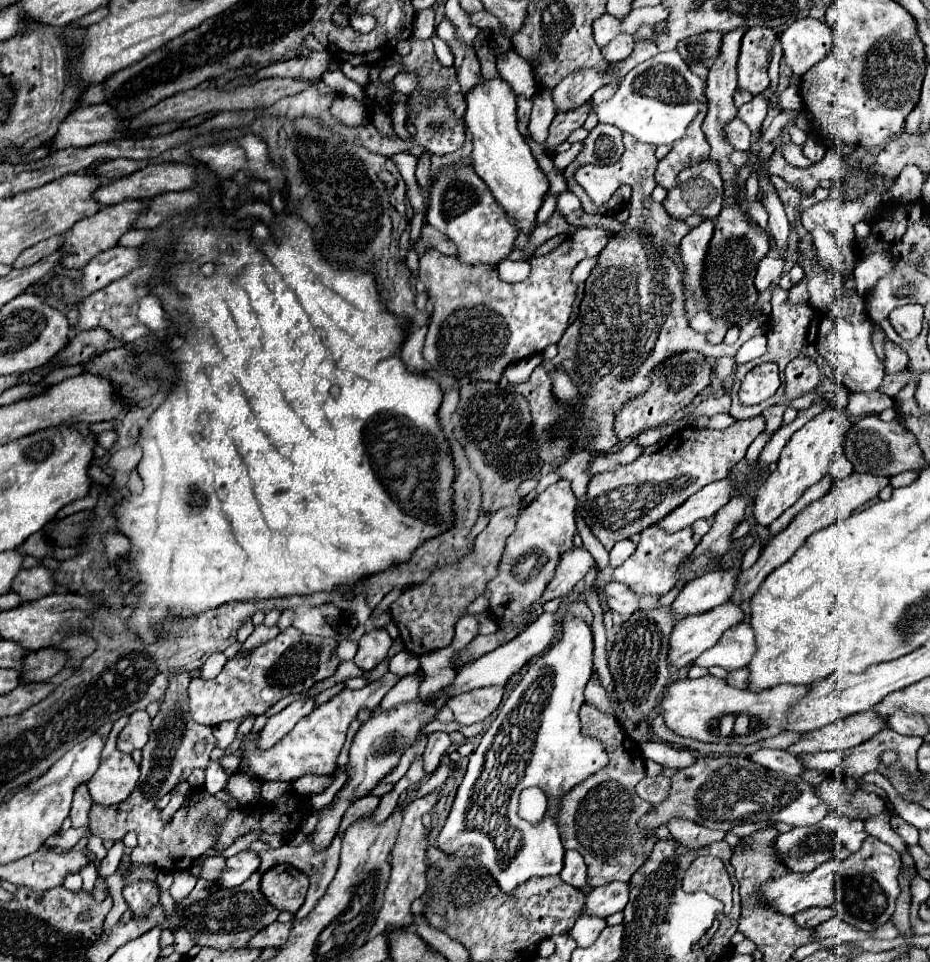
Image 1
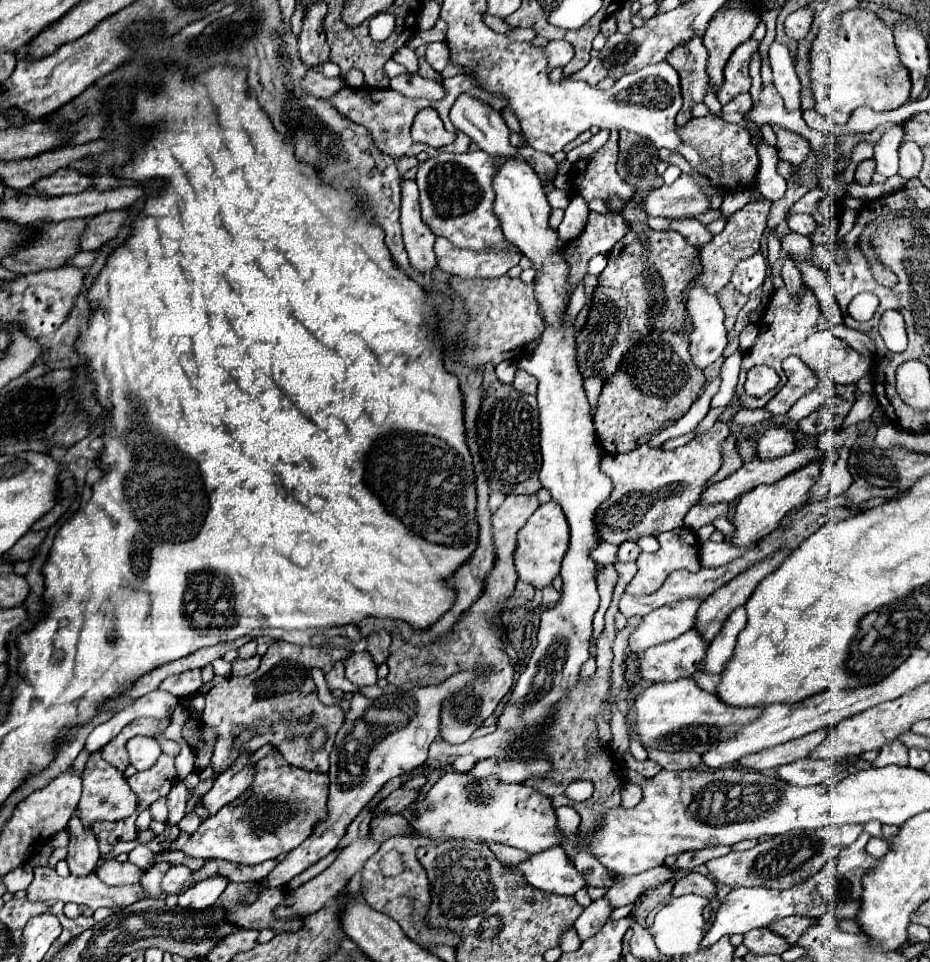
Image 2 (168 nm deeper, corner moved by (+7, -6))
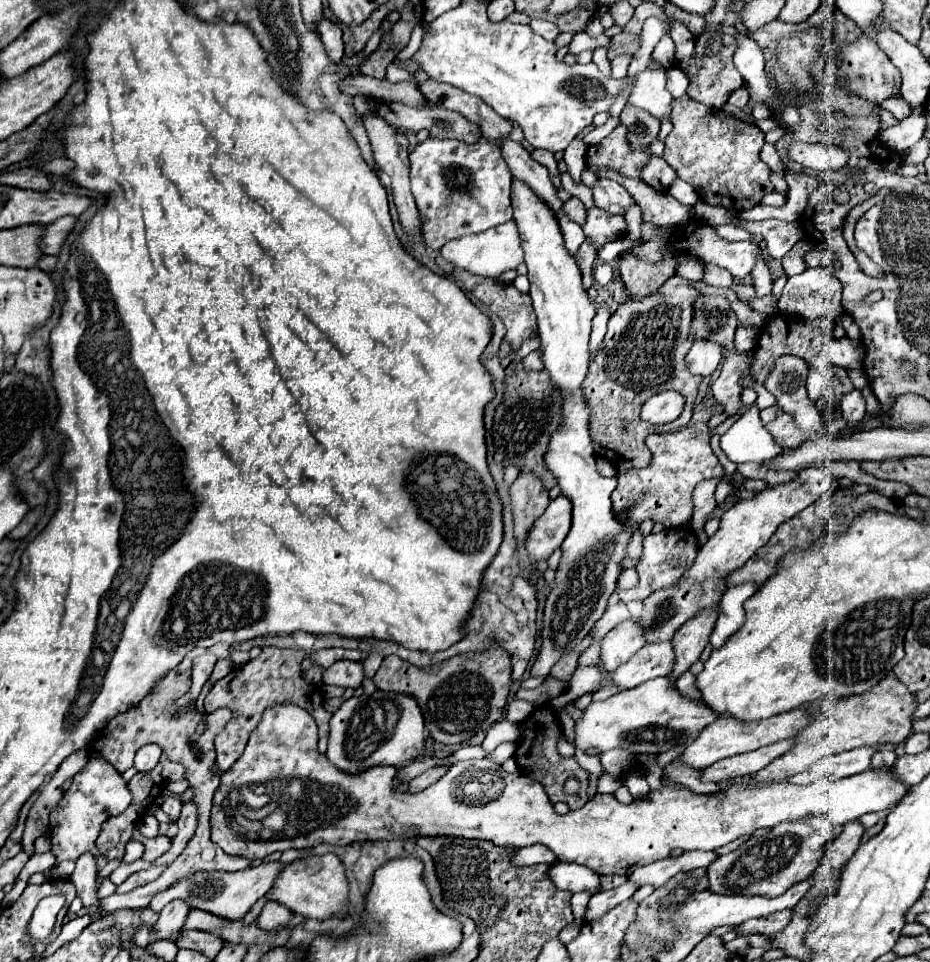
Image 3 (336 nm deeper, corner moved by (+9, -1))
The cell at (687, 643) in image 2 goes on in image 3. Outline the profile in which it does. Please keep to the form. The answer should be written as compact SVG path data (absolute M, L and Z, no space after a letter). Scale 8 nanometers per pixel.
M670 640L646 644L626 664L622 664L614 672L612 680L620 690L632 688L632 686L648 682L652 678L658 678L658 676L670 676L672 662L676 662L676 654L672 650Z

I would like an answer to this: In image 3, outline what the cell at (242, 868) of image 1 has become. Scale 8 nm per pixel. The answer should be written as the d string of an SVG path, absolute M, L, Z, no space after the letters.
M170 902L168 906L164 906L164 910L160 912L160 918L156 922L156 940L166 940L172 938L174 934L178 934L184 926L184 918L188 916L192 908L188 906L188 902Z

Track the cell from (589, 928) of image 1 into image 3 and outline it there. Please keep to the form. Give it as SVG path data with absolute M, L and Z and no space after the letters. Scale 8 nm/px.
M626 882L626 884L618 886L618 888L612 888L612 890L606 890L606 892L598 892L598 894L594 894L594 896L590 898L590 902L588 902L588 908L586 908L584 920L586 920L586 922L592 922L592 920L604 916L608 910L612 910L612 908L618 906L620 902L628 900L636 890L638 890L636 884Z

